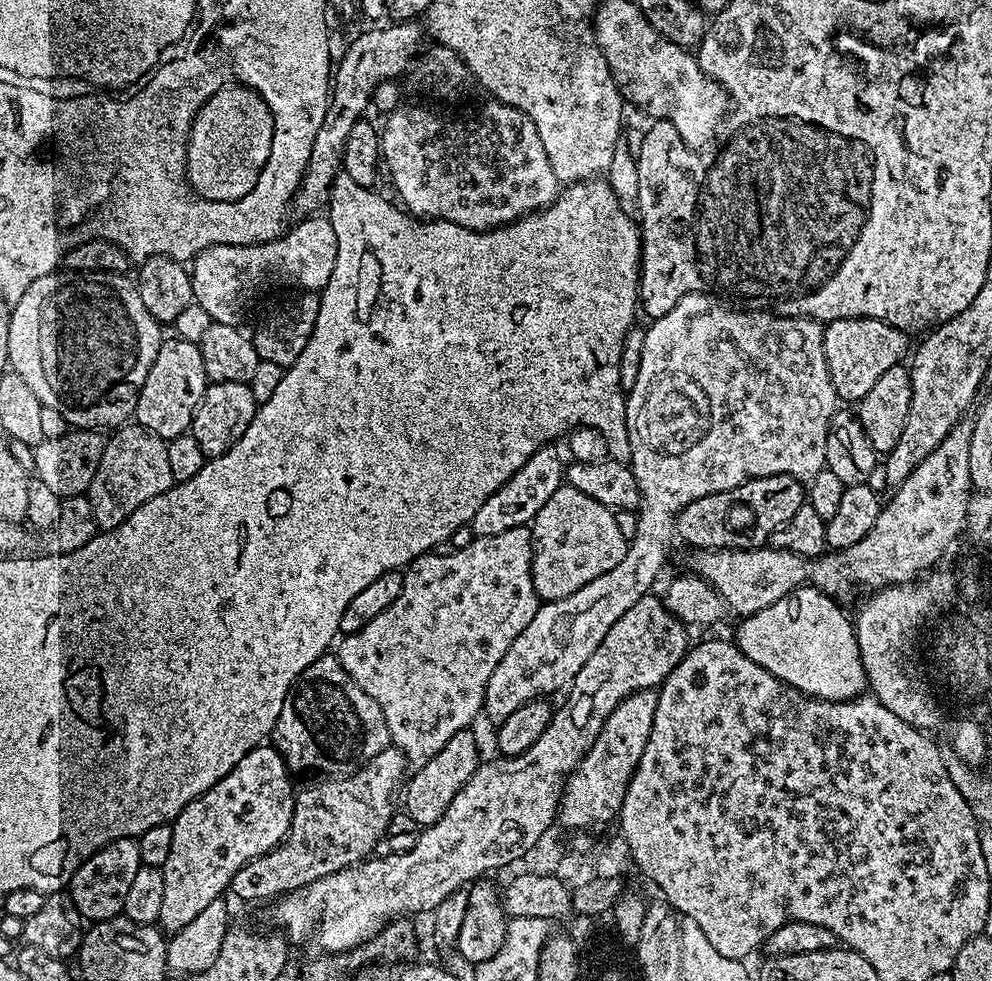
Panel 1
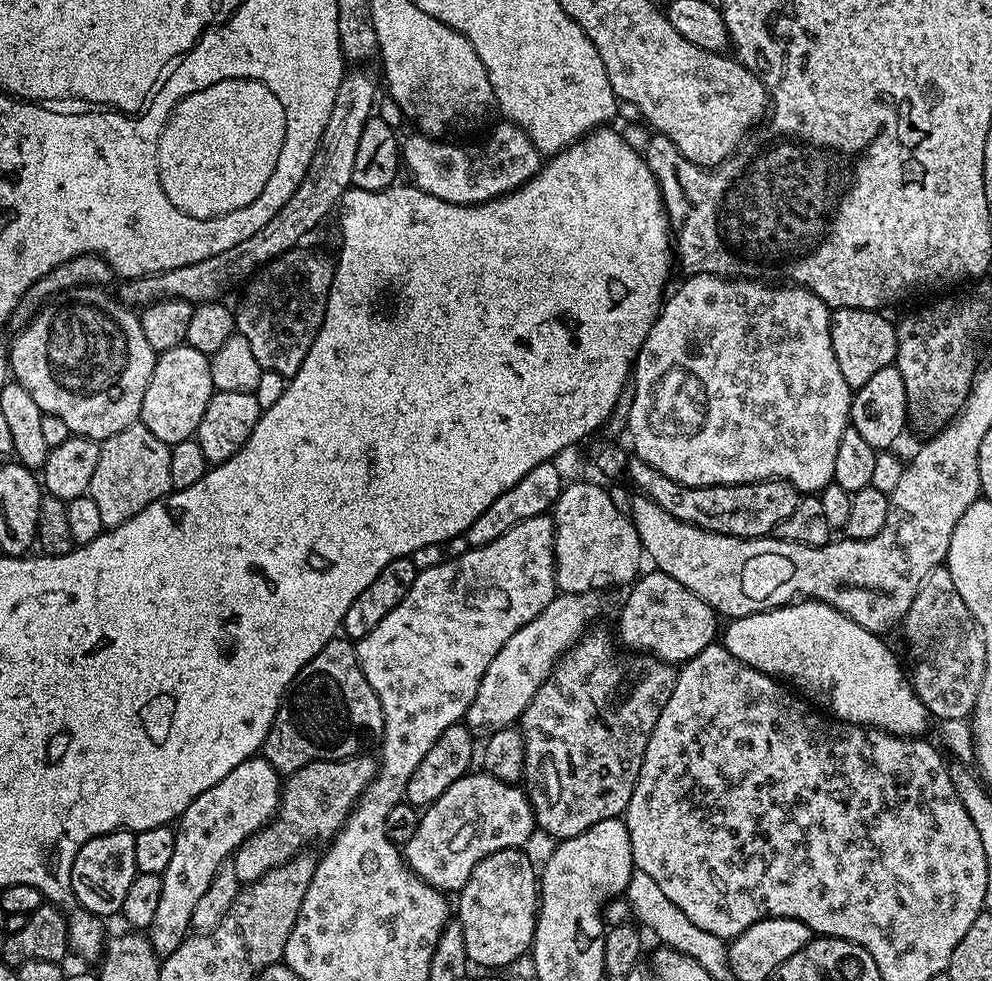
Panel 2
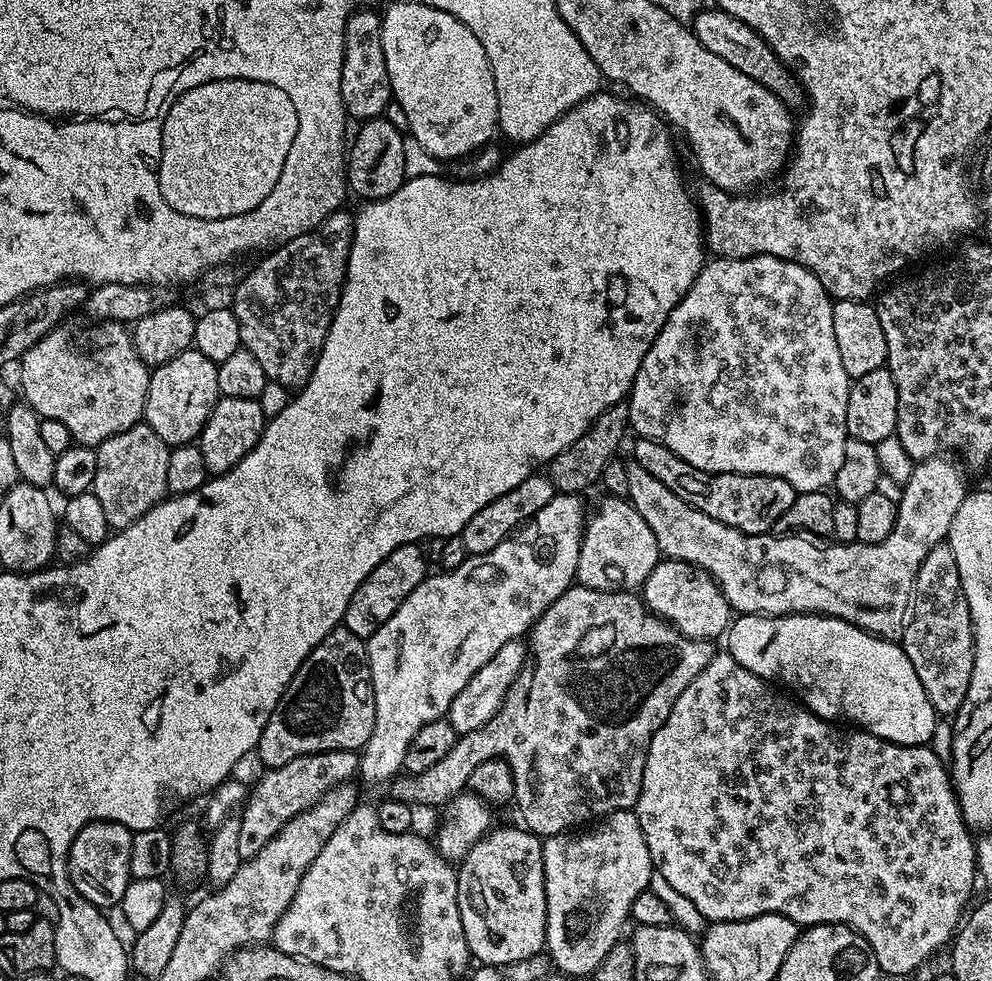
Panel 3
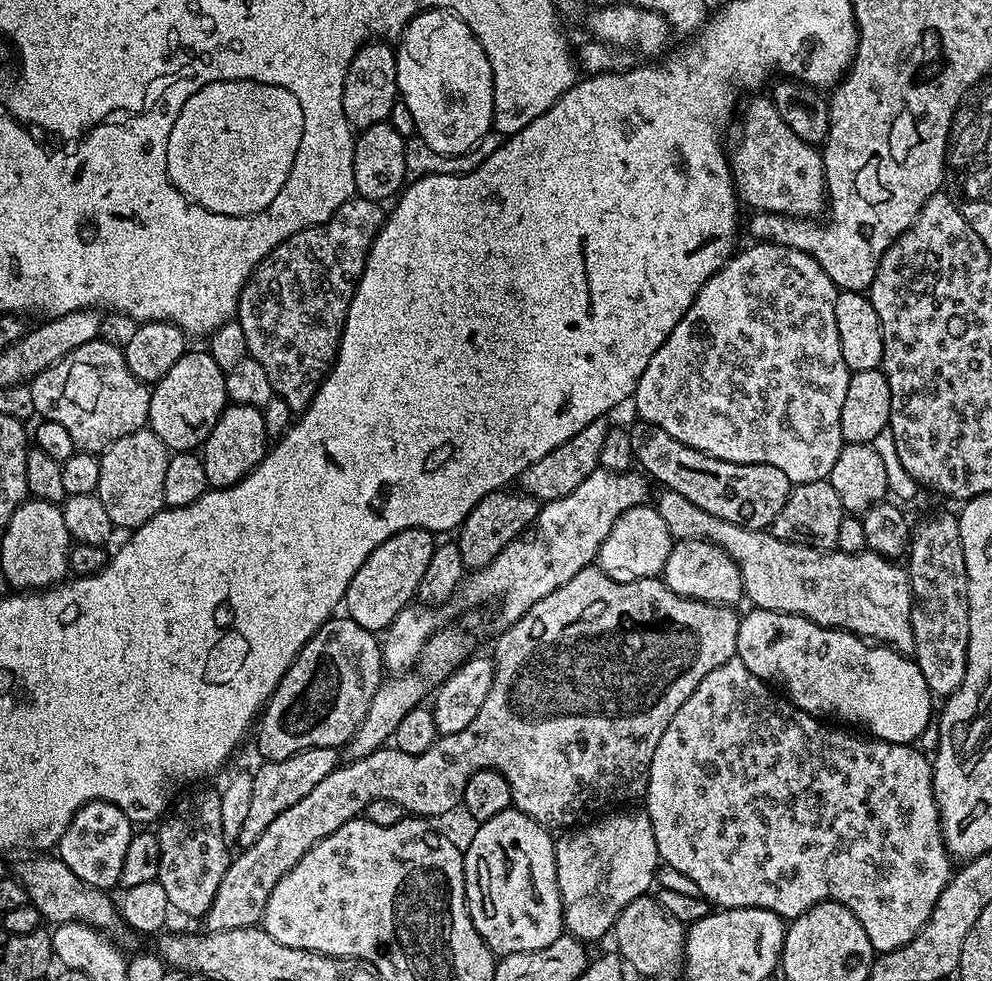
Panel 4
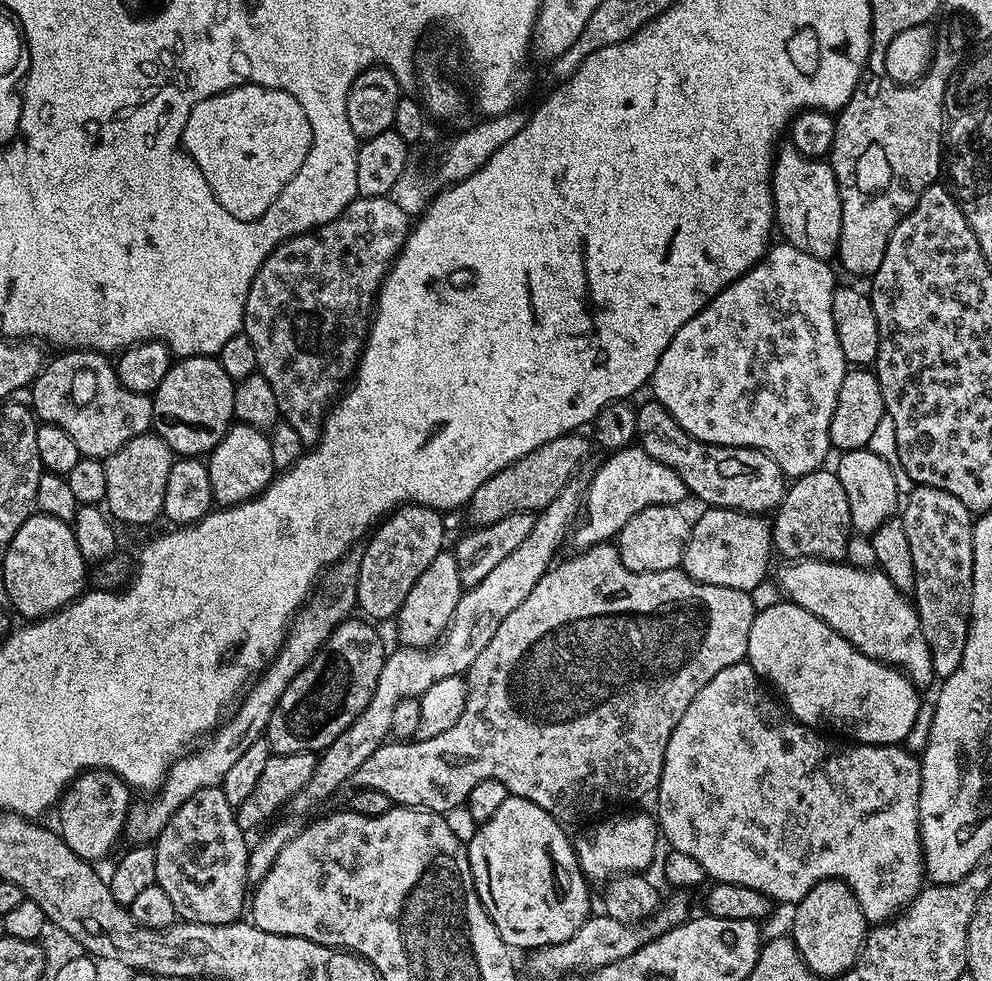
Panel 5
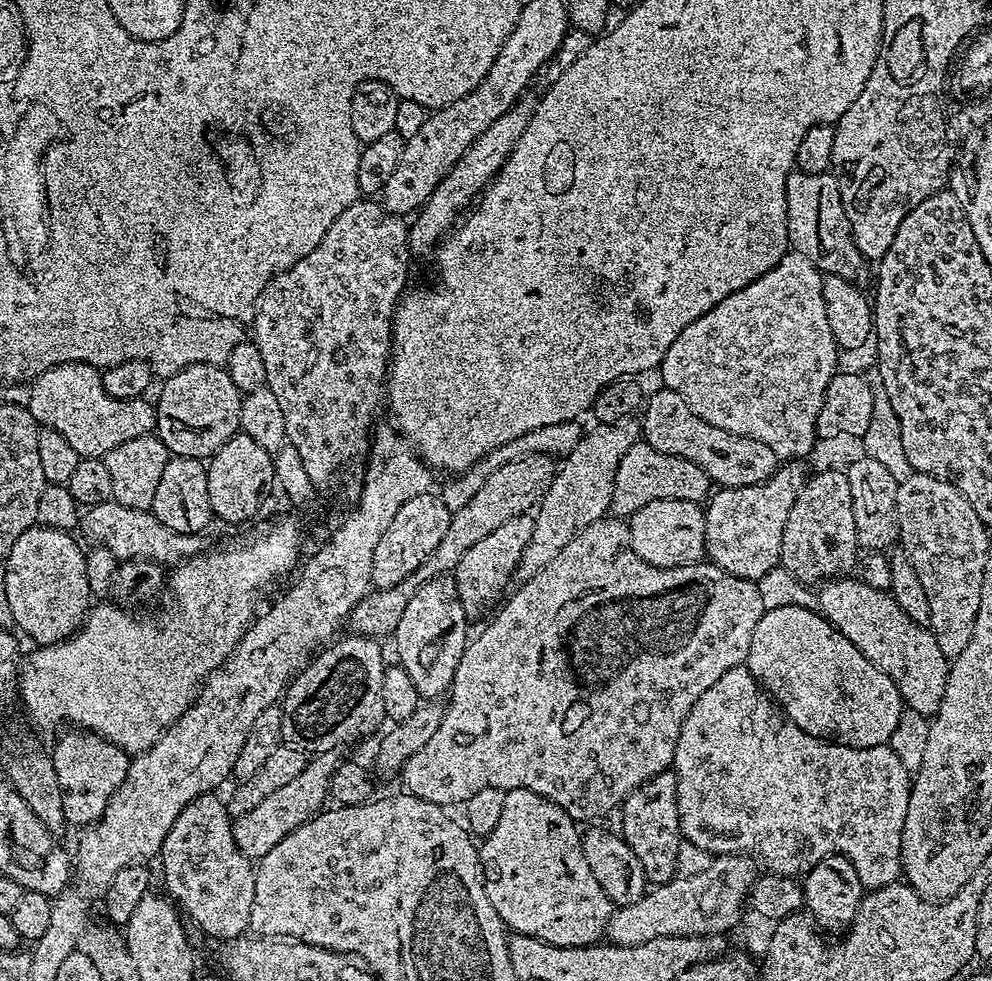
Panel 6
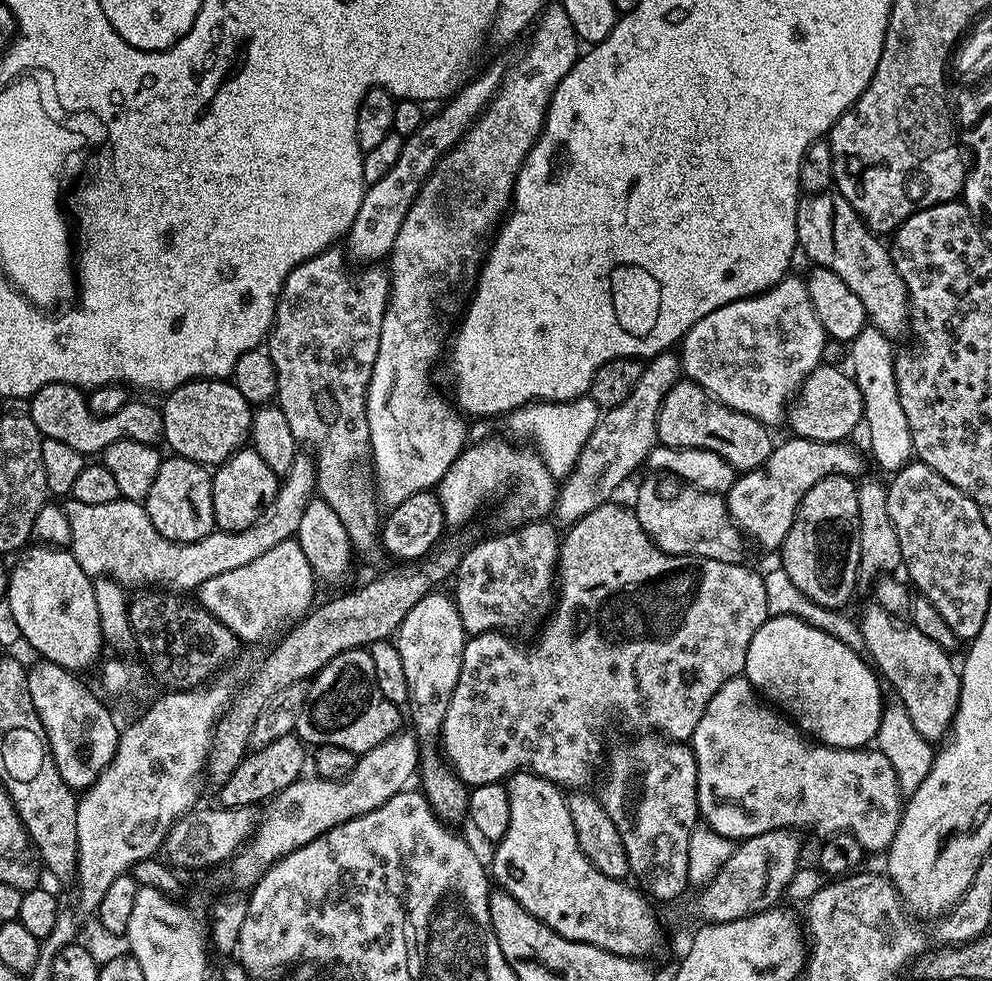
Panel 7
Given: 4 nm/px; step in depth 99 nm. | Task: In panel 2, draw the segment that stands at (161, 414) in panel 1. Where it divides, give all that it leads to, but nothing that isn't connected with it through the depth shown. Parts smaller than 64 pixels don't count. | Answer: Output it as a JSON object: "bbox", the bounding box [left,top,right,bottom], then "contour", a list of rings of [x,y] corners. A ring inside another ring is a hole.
{"bbox":[139,343,213,446],"contour":[[[186,343],[178,344],[156,357],[154,374],[142,398],[139,423],[146,425],[154,438],[162,438],[170,446],[191,440],[198,430],[198,422],[202,422],[202,414],[206,414],[213,391],[209,357]]]}

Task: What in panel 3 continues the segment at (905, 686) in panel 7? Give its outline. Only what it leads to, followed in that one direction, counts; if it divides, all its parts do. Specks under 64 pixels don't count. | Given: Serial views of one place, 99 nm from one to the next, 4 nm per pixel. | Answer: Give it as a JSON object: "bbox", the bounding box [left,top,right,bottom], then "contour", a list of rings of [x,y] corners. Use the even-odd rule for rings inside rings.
{"bbox":[625,454,965,642],"contour":[[[941,454],[919,461],[913,467],[909,480],[899,489],[900,496],[898,495],[896,500],[896,521],[894,530],[890,530],[890,538],[882,538],[882,542],[877,544],[828,542],[825,543],[828,544],[825,548],[819,548],[816,545],[819,543],[815,539],[803,536],[775,534],[748,536],[718,522],[718,518],[710,518],[710,514],[702,514],[702,510],[678,498],[674,490],[662,486],[662,482],[658,482],[658,478],[654,478],[654,474],[650,474],[650,470],[646,470],[636,460],[629,459],[625,463],[625,468],[629,486],[627,500],[632,503],[634,510],[638,510],[638,514],[642,514],[646,526],[654,530],[654,538],[658,540],[661,553],[669,560],[681,560],[691,564],[693,568],[709,572],[727,598],[728,605],[737,613],[765,616],[789,614],[833,616],[858,626],[871,636],[881,636],[883,640],[896,642],[904,633],[904,621],[910,612],[912,583],[918,574],[918,566],[922,566],[922,558],[926,558],[926,554],[934,550],[934,546],[947,541],[950,522],[954,514],[958,514],[958,506],[962,506],[964,501],[965,469],[957,464],[952,458]]]}

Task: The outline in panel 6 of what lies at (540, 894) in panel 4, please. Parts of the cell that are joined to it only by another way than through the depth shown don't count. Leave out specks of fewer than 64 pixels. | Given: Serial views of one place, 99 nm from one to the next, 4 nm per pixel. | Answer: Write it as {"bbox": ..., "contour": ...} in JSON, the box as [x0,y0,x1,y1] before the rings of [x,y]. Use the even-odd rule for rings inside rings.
{"bbox":[478,788,614,948],"contour":[[[525,788],[505,791],[498,826],[483,837],[478,848],[486,898],[490,898],[490,906],[494,906],[505,929],[517,936],[533,936],[547,944],[567,948],[585,948],[605,935],[614,905],[610,898],[606,898],[602,886],[598,886],[598,878],[590,874],[590,865],[580,845],[581,839],[577,821],[554,806],[554,802]]]}

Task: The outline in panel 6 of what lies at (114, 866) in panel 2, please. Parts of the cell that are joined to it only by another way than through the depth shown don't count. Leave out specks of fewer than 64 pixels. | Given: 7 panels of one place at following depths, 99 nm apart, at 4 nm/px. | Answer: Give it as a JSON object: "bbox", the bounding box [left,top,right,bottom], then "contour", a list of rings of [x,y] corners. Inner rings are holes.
{"bbox":[50,730,129,826],"contour":[[[87,730],[64,732],[50,748],[58,786],[62,790],[62,810],[69,825],[87,826],[102,818],[110,798],[122,786],[128,773],[129,753],[123,752],[114,742]]]}

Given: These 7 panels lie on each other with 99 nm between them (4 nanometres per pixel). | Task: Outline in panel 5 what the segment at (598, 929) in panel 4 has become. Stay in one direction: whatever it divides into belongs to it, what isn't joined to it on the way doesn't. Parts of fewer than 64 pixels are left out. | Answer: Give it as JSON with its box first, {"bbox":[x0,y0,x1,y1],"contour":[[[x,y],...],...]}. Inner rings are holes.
{"bbox":[575,812,658,882],"contour":[[[632,812],[629,816],[612,816],[609,820],[601,819],[596,822],[601,822],[601,824],[596,824],[593,828],[586,829],[580,837],[575,837],[576,857],[580,863],[580,869],[584,871],[589,881],[596,882],[596,880],[601,880],[601,882],[607,882],[623,874],[640,874],[648,870],[644,868],[650,867],[652,859],[656,856],[655,850],[652,849],[652,843],[655,842],[656,836],[658,840],[657,821],[649,813],[648,816],[644,812]]]}

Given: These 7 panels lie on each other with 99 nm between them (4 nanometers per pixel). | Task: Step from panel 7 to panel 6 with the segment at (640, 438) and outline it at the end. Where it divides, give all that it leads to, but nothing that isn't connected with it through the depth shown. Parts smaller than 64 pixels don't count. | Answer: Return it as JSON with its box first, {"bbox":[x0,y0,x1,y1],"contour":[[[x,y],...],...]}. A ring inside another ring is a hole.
{"bbox":[518,422,638,581],"contour":[[[632,422],[618,424],[599,424],[588,432],[585,431],[579,442],[563,457],[562,463],[556,469],[554,482],[550,482],[550,490],[540,499],[535,509],[532,521],[534,534],[530,534],[530,542],[526,542],[526,550],[520,559],[518,576],[521,581],[530,579],[538,570],[552,561],[578,534],[578,530],[586,530],[590,522],[602,520],[609,515],[614,492],[614,474],[618,474],[618,462],[622,462],[622,454],[637,443],[638,428]]]}

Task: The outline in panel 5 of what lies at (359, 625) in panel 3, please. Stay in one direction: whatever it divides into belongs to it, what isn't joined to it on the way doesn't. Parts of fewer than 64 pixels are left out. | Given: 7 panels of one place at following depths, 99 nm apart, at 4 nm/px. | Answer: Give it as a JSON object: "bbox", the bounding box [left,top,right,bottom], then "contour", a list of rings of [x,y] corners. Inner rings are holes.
{"bbox":[356,504,445,621],"contour":[[[406,504],[397,508],[371,533],[370,539],[363,545],[364,552],[359,553],[360,569],[356,587],[356,608],[364,611],[365,613],[361,613],[369,621],[391,621],[404,603],[406,594],[409,594],[410,588],[421,577],[426,566],[429,566],[440,552],[445,551],[444,520],[445,517],[435,508],[427,508],[421,504]]]}

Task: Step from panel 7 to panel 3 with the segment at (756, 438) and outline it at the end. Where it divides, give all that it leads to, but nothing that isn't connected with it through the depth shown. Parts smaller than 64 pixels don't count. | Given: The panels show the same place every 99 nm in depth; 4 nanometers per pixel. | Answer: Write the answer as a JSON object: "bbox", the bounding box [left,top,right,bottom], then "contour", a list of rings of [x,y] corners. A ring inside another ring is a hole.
{"bbox":[631,438,798,536],"contour":[[[643,438],[635,442],[637,444],[632,448],[631,459],[636,460],[646,470],[650,470],[650,474],[654,474],[654,478],[658,478],[662,486],[674,490],[678,498],[702,510],[702,514],[710,514],[710,518],[718,518],[718,522],[744,532],[748,536],[767,533],[774,526],[774,522],[778,522],[778,518],[782,518],[782,514],[786,514],[786,510],[790,510],[790,506],[794,506],[796,501],[798,493],[794,490],[794,486],[790,486],[790,482],[777,476],[703,472],[690,466],[690,462],[682,462],[682,458],[674,454],[674,450],[658,442]]]}

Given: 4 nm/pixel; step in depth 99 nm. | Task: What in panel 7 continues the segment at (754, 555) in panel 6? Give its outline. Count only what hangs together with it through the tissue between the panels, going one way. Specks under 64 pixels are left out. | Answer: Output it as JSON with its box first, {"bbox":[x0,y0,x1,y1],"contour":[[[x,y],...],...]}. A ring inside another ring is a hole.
{"bbox":[726,438,864,549],"contour":[[[799,438],[787,439],[773,447],[764,467],[737,475],[734,486],[726,494],[732,523],[749,541],[756,540],[760,548],[779,549],[794,522],[802,498],[806,498],[814,482],[822,482],[822,478],[827,476],[856,478],[864,468],[863,458],[851,448],[851,443],[831,444]]]}

